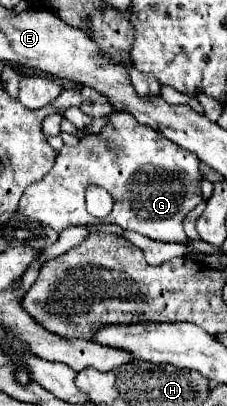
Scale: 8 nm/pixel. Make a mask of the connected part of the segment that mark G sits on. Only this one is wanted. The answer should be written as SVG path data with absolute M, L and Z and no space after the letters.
M115 113L105 121L101 133L89 135L81 139L75 147L63 147L53 169L49 175L45 175L41 181L29 185L23 191L21 203L19 203L19 213L27 215L43 225L53 227L55 231L63 231L75 225L85 225L87 223L87 209L85 209L85 189L89 185L99 185L105 187L111 197L113 197L113 211L95 223L113 223L119 225L121 229L137 231L153 241L163 241L163 243L189 243L189 237L183 231L183 219L191 209L195 209L201 201L201 169L199 169L199 159L191 155L189 151L183 151L181 147L175 147L169 139L163 139L155 129L137 125L135 119L131 119L127 113Z

